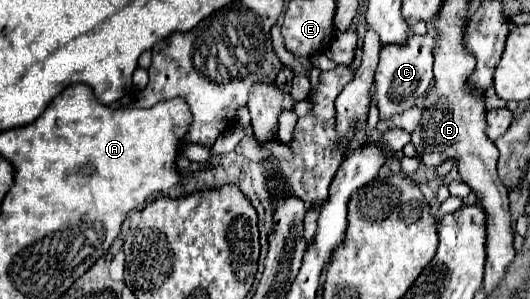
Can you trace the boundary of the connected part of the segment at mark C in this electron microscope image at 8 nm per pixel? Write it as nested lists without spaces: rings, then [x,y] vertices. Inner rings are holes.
[[[408,36],[406,44],[384,44],[380,52],[380,62],[376,68],[376,98],[380,108],[380,118],[386,120],[400,114],[416,104],[420,96],[428,90],[432,82],[432,48],[436,46],[434,36]]]

